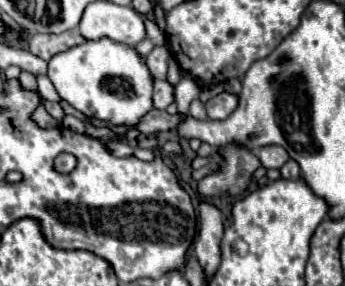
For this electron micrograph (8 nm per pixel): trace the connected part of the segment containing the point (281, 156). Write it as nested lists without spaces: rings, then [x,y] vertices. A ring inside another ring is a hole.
[[[264,146],[258,154],[264,168],[282,168],[282,164],[290,158],[282,146]]]

